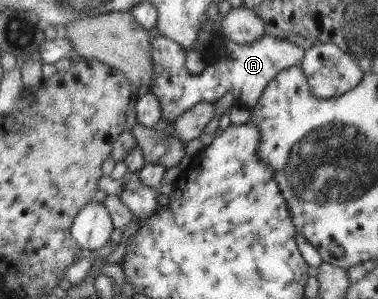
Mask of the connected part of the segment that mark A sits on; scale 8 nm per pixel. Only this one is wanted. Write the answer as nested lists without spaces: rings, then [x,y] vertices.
[[[264,35],[258,41],[248,45],[232,46],[232,54],[220,58],[218,64],[214,64],[214,70],[210,70],[212,64],[208,64],[200,74],[191,74],[185,66],[186,49],[180,44],[165,36],[152,37],[152,65],[153,79],[151,92],[160,101],[162,110],[161,122],[158,127],[163,130],[166,122],[174,122],[182,113],[192,108],[196,103],[208,101],[215,103],[226,92],[231,92],[234,98],[241,100],[250,108],[256,106],[262,96],[266,85],[281,71],[289,66],[301,66],[305,56],[305,50],[282,38]]]

